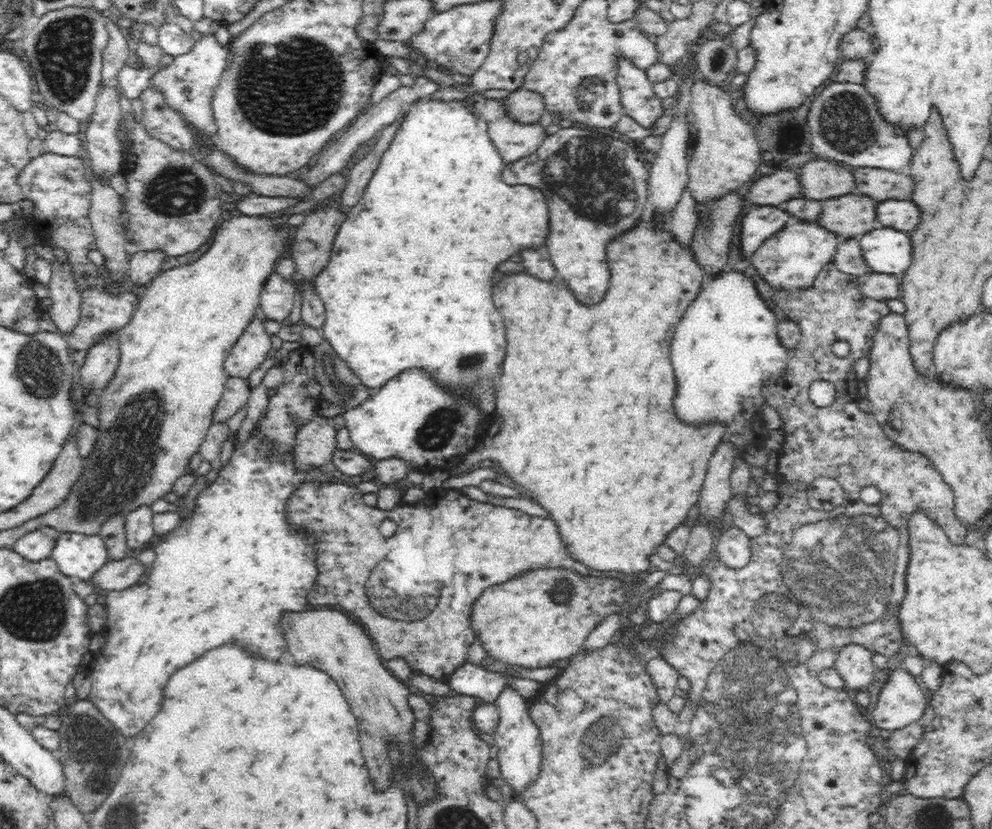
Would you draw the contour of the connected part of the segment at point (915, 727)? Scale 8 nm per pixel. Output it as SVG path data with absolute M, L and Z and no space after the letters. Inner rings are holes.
M928 702L924 715L916 723L910 724L901 730L890 731L891 736L884 742L884 746L890 746L896 756L904 759L904 756L908 756L910 750L918 742L922 742L922 734L925 732L924 728L932 722L933 718L934 708Z

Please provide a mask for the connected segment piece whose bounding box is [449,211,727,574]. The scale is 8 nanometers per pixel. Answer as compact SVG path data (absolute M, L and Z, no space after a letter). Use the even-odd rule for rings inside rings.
M651 211L642 218L642 224L634 226L626 234L614 238L606 246L606 258L610 266L610 286L606 296L592 306L580 304L576 296L570 292L568 283L552 279L546 281L538 279L527 272L520 274L506 274L500 284L494 286L492 296L494 304L500 310L506 328L506 360L504 360L504 374L500 382L496 384L496 416L500 420L500 432L498 436L484 438L481 444L472 449L454 467L450 467L450 477L460 477L469 472L468 468L482 460L494 460L498 462L500 468L508 478L515 482L517 488L528 492L524 496L538 502L542 508L546 509L560 531L562 541L568 547L568 553L586 564L588 568L594 570L608 570L608 572L620 572L620 574L638 574L641 571L648 571L650 566L649 556L656 554L656 548L664 543L666 536L688 518L692 506L699 498L703 482L708 472L708 463L712 454L716 450L718 443L724 440L727 430L726 425L712 421L711 423L700 423L690 425L678 420L674 414L674 396L676 396L676 376L674 368L670 364L670 344L672 344L672 334L674 328L678 326L684 310L700 294L704 283L707 280L705 271L700 264L695 261L691 246L683 246L675 236L660 225L654 225L654 216Z

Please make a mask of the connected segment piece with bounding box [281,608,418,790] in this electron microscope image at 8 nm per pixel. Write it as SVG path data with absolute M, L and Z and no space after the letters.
M320 608L304 612L288 612L281 618L284 628L284 638L287 648L298 664L308 662L320 670L326 670L334 681L338 682L342 694L346 696L354 716L360 726L360 742L362 752L374 778L378 790L390 784L390 764L386 758L386 742L390 738L398 738L404 752L404 764L414 756L417 748L411 743L411 733L415 722L413 710L408 705L410 688L397 679L393 673L384 667L380 655L374 648L373 641L364 634L364 626L357 620L352 620L338 610Z

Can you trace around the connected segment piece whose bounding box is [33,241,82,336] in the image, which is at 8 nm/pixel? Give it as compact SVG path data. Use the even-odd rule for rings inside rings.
M37 241L33 248L40 258L51 264L51 279L48 287L52 305L48 312L58 328L57 332L65 336L70 334L80 322L82 293L77 289L72 266L69 263L59 264L52 247Z

